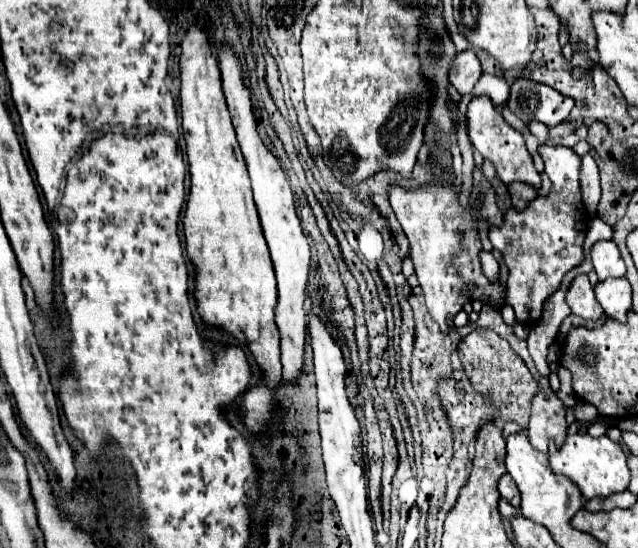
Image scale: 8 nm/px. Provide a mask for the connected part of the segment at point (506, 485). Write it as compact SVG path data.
M505 474L501 480L499 480L499 492L501 496L515 508L519 508L519 502L521 502L521 496L517 492L517 486L513 484L513 478L509 474Z

